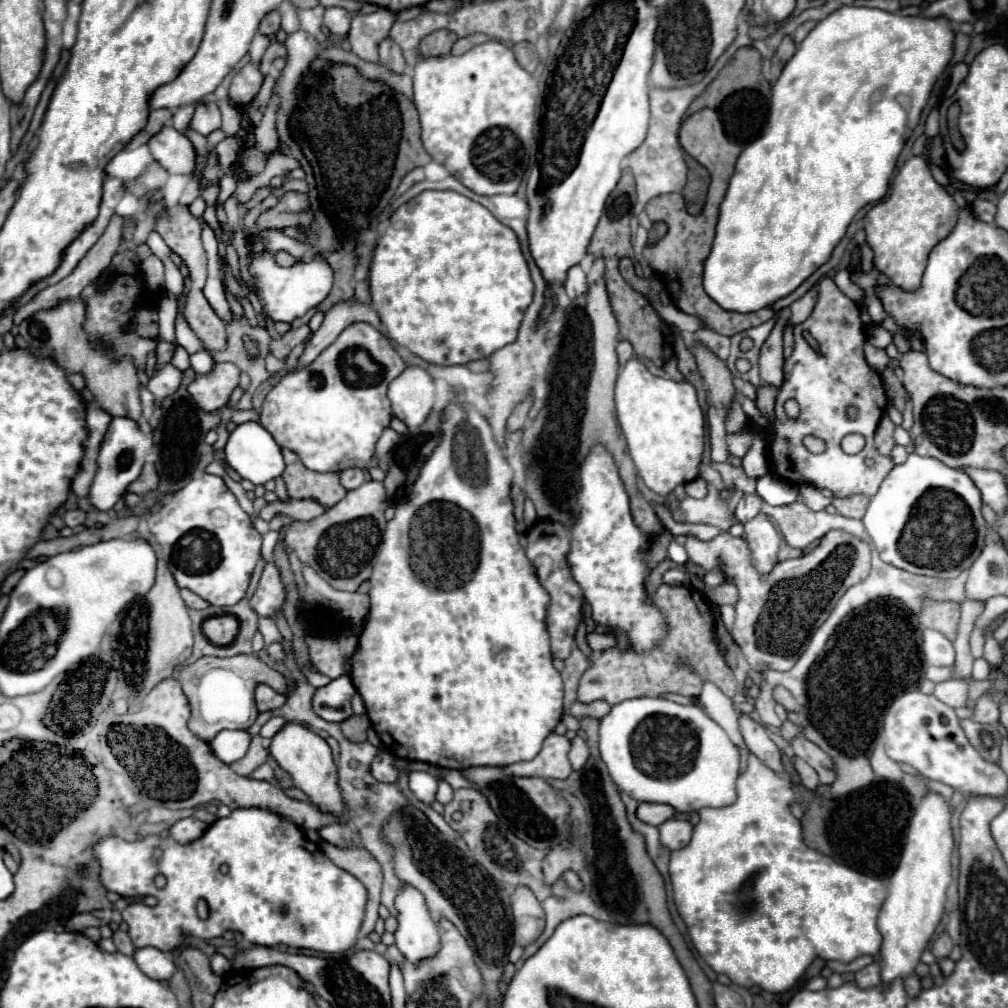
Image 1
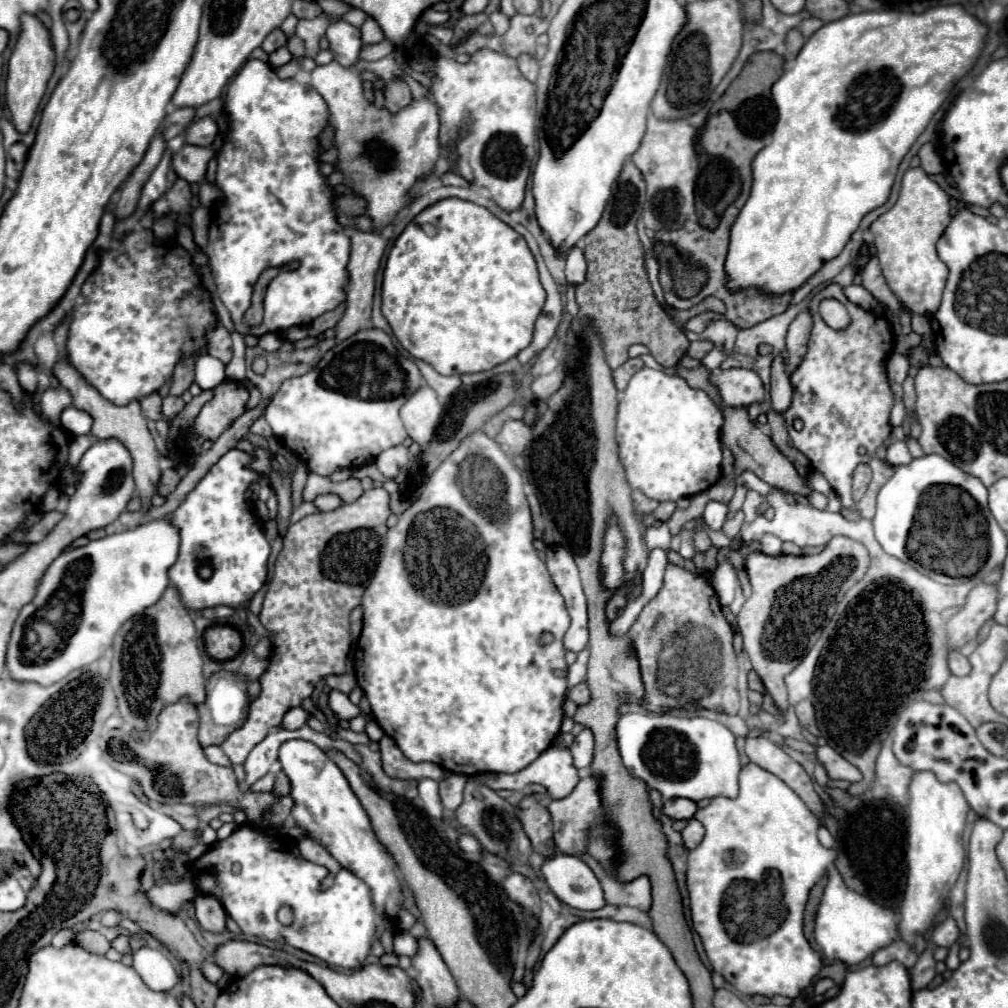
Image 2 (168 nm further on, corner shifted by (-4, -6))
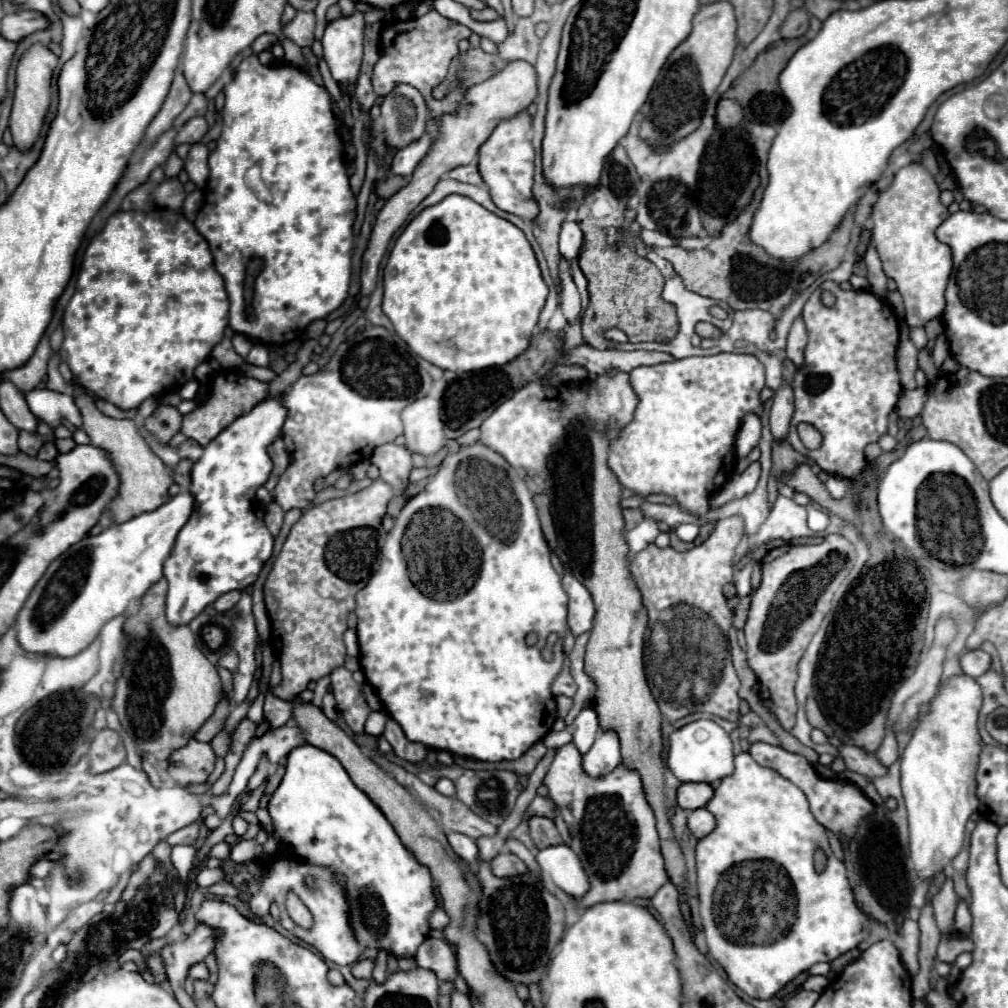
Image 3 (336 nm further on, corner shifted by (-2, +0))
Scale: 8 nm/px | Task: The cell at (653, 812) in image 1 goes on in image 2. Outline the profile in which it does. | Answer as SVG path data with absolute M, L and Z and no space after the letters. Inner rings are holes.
M667 799L663 805L665 815L669 815L671 819L691 819L697 811L697 803L689 801L689 799Z

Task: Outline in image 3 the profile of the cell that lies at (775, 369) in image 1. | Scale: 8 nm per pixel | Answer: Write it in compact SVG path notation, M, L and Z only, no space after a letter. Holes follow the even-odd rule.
M783 383L773 395L773 407L769 415L771 433L775 439L785 439L791 415L793 415L793 389L787 383Z

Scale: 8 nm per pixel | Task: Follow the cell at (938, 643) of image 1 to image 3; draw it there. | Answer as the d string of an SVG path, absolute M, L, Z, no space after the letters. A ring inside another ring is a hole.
M975 649L975 651L965 651L961 657L959 657L959 665L961 665L961 671L969 677L979 677L983 675L983 671L987 671L987 667L991 665L991 657L981 651L981 649Z

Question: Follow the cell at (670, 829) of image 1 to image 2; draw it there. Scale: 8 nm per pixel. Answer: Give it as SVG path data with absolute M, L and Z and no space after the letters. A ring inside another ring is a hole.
M689 819L687 827L681 831L683 835L683 841L685 841L685 847L687 849L695 849L701 841L703 841L703 835L705 835L705 827L697 821L697 819Z

